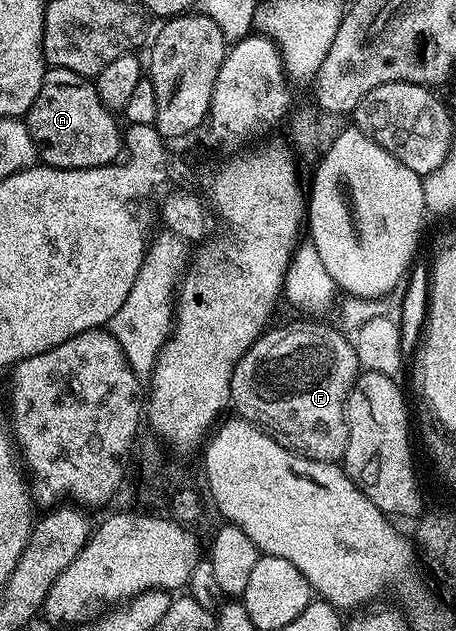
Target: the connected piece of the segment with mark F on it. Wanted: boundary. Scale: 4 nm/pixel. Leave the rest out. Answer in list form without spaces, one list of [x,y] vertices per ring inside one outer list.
[[[314,318],[300,319],[300,324],[288,328],[264,331],[246,354],[237,362],[231,379],[232,409],[236,408],[242,419],[248,420],[269,433],[281,446],[285,446],[307,460],[320,460],[326,464],[342,461],[349,442],[347,425],[347,399],[355,379],[359,377],[359,359],[355,345],[327,322]]]

